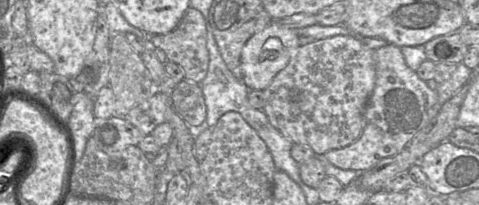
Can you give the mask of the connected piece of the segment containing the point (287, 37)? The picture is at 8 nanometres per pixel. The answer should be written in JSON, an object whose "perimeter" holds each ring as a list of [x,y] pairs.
{"perimeter":[[[273,20],[264,29],[255,33],[244,45],[241,53],[242,81],[249,90],[265,90],[276,74],[284,69],[299,48],[296,29]]]}

